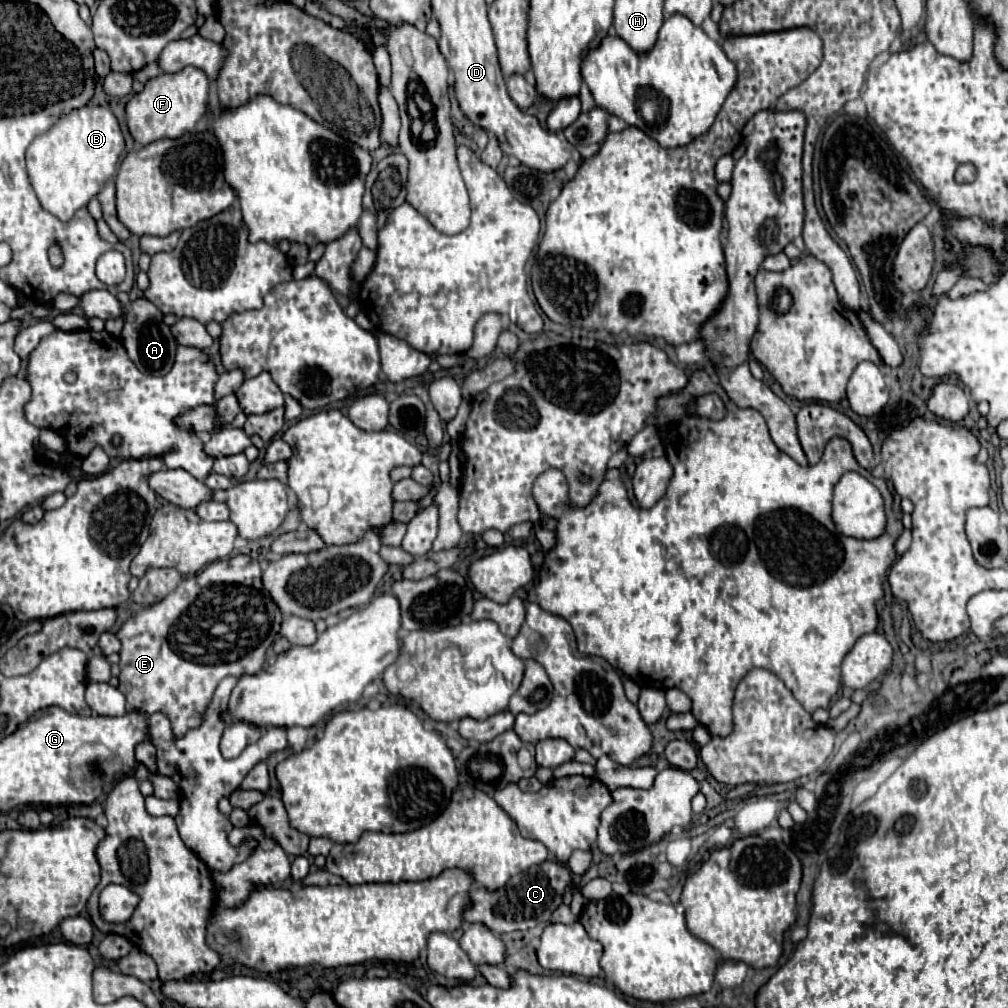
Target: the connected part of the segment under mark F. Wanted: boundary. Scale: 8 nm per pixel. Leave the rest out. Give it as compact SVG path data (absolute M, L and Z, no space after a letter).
M183 68L175 74L159 74L145 84L145 90L135 94L127 104L127 124L131 136L141 144L151 144L161 138L179 138L183 132L197 132L199 122L207 114L209 78L199 68Z

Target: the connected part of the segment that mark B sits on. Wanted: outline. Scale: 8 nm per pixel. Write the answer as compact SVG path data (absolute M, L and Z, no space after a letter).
M87 104L63 116L27 148L27 172L41 206L59 220L69 222L117 174L117 162L123 150L125 138L119 120L107 106Z

